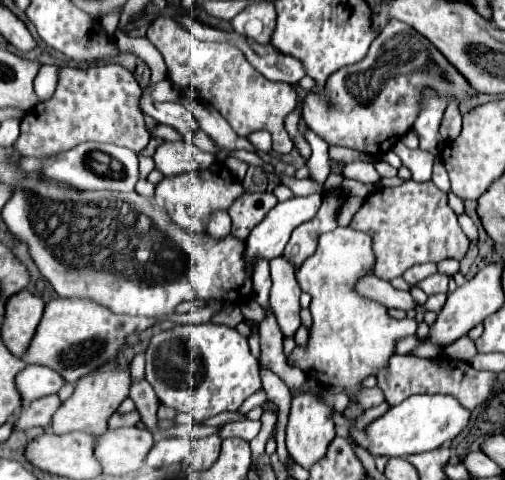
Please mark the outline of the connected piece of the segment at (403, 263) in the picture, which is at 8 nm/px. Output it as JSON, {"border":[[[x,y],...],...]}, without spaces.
{"border":[[[403,182],[401,186],[375,190],[355,212],[351,228],[367,232],[373,240],[373,274],[381,280],[401,276],[407,268],[423,262],[439,262],[445,258],[463,260],[469,240],[463,234],[455,212],[447,204],[447,194],[433,182]]]}

